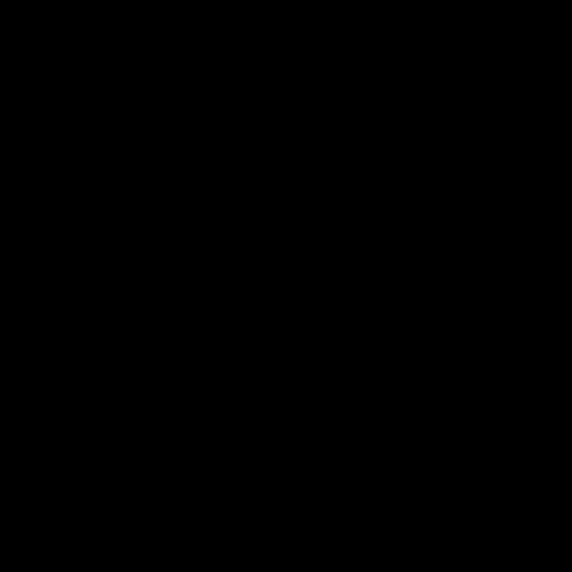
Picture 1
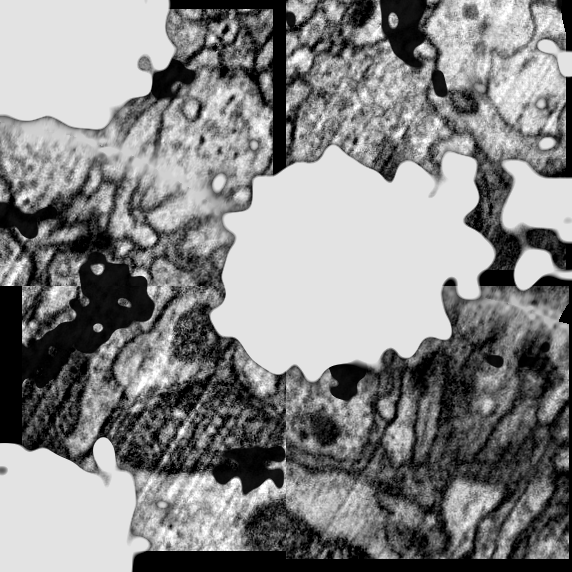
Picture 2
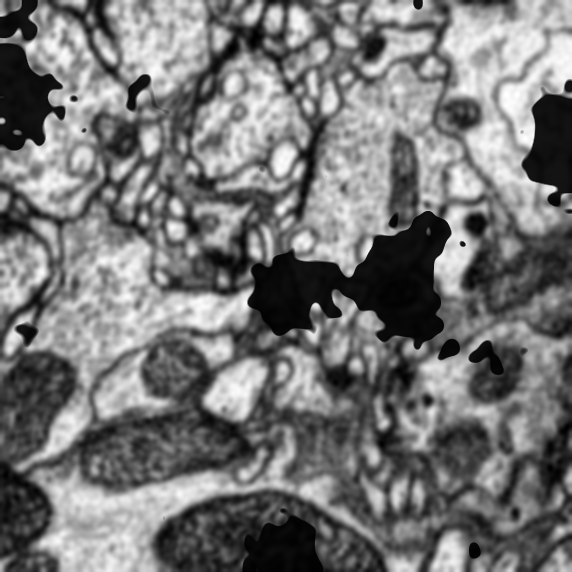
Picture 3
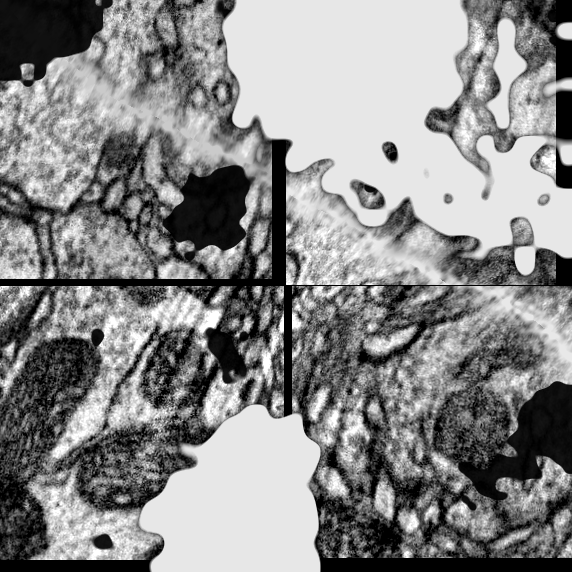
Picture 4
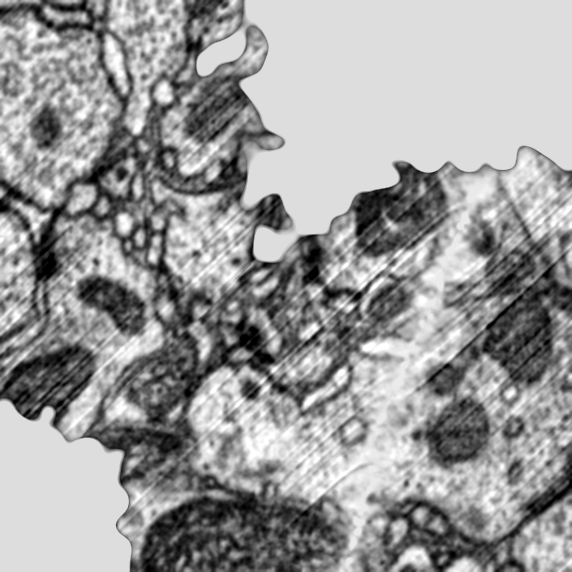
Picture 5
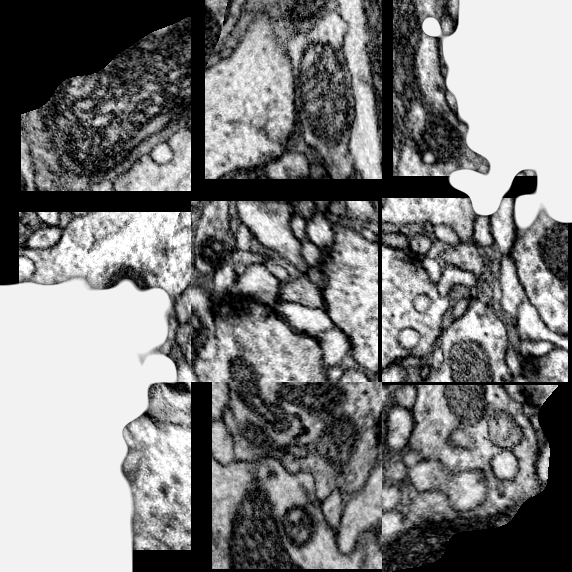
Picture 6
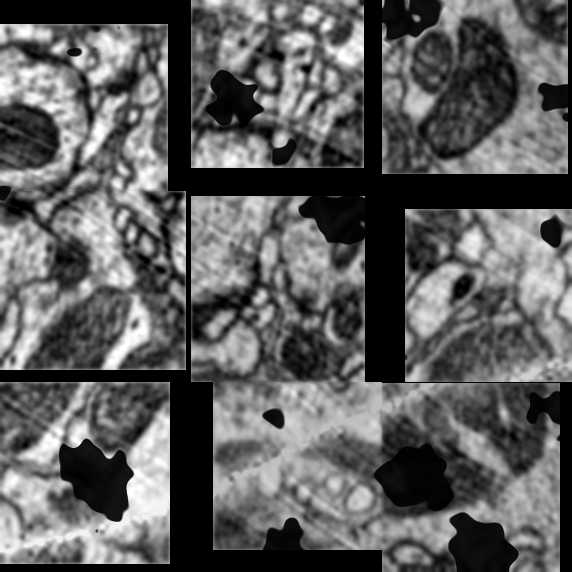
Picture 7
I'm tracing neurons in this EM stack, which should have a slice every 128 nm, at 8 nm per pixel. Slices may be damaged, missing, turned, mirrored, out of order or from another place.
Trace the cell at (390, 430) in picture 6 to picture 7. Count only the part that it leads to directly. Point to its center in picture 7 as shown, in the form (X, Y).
(265, 73)

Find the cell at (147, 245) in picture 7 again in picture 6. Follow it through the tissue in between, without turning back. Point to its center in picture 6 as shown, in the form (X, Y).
(420, 245)

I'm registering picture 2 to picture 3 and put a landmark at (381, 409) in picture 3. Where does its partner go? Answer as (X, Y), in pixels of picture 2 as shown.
(386, 403)

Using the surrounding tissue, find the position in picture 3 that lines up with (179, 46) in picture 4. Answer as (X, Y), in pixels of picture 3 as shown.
(208, 64)

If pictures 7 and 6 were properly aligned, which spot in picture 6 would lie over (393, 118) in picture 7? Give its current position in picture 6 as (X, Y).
(307, 457)

